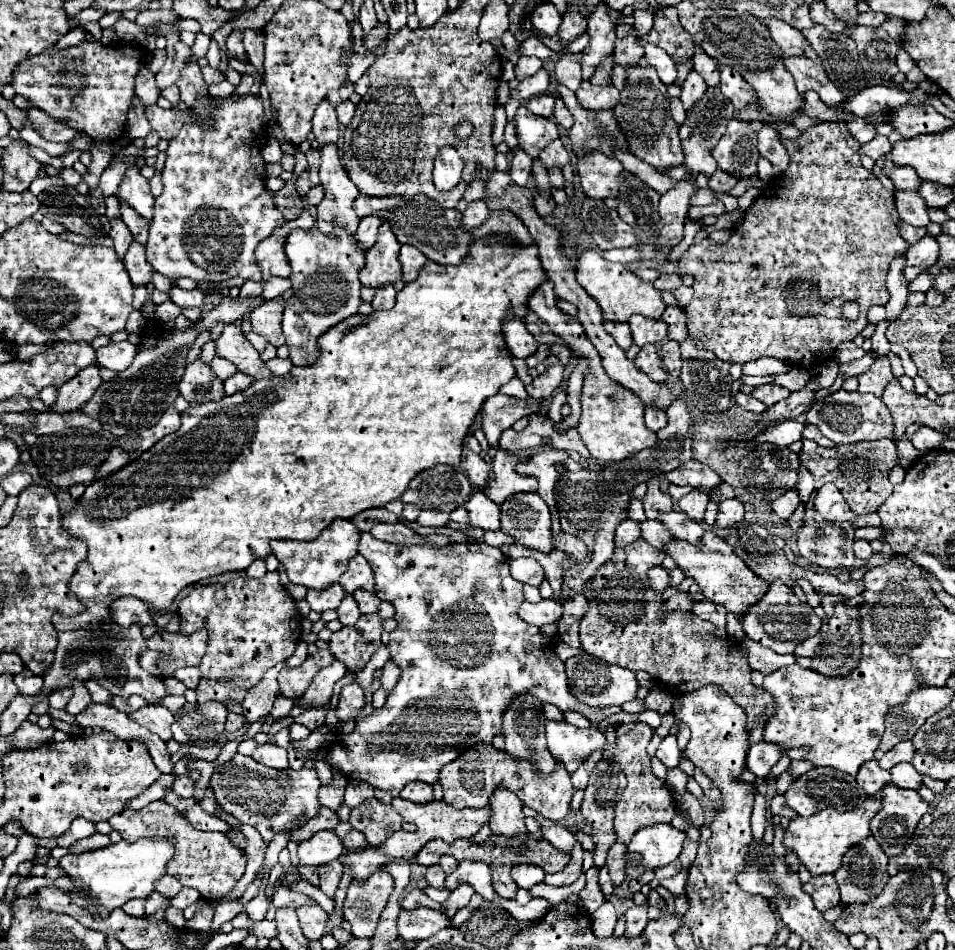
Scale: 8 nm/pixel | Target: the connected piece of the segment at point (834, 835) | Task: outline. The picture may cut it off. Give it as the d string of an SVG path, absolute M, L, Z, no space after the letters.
M872 796L848 812L838 812L836 808L826 808L808 818L798 816L784 830L784 846L786 846L786 850L790 850L798 856L800 864L806 866L812 876L832 874L840 868L844 850L848 850L848 846L864 840L870 834L870 820L880 812L880 808L882 808L882 800Z

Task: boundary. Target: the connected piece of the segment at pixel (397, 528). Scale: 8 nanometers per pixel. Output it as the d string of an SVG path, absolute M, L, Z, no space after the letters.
M402 522L398 524L376 524L370 534L378 540L390 542L390 544L400 544L400 546L414 546L416 544L416 532L406 528Z

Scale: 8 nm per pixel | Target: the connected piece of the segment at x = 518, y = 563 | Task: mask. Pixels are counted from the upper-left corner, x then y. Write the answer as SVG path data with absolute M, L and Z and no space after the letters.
M534 558L510 560L510 572L512 572L512 578L516 578L518 582L530 584L530 586L536 586L536 588L544 580L544 570Z

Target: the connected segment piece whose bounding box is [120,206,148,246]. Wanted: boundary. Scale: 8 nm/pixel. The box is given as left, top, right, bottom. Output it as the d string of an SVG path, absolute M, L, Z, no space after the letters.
M120 206L120 210L122 210L122 220L128 226L132 238L144 246L148 240L148 222L144 222L144 218L140 218L134 210L128 210L128 206Z

